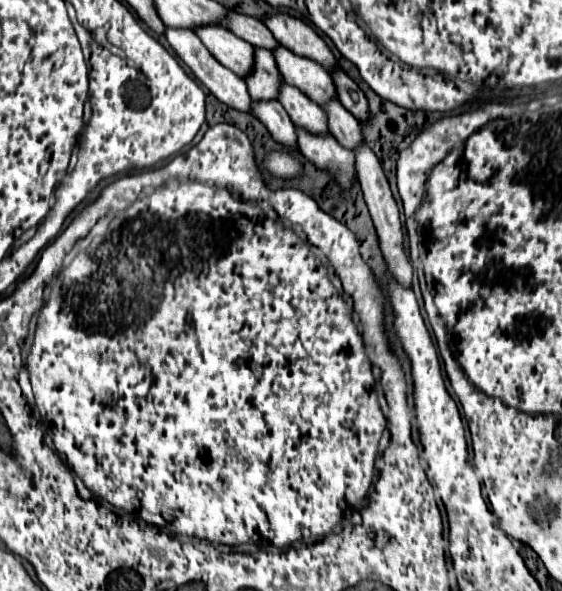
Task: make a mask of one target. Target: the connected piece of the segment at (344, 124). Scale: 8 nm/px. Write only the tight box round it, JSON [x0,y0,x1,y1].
[322,99,362,149]

